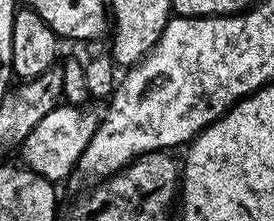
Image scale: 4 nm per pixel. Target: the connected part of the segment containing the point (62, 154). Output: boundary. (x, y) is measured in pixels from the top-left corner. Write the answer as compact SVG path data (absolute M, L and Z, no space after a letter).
M58 104L56 109L47 111L47 116L31 130L31 135L19 147L20 164L46 177L49 181L60 183L68 173L72 174L77 168L77 160L83 155L87 143L91 143L91 135L95 135L99 124L99 117L89 110L89 107Z

